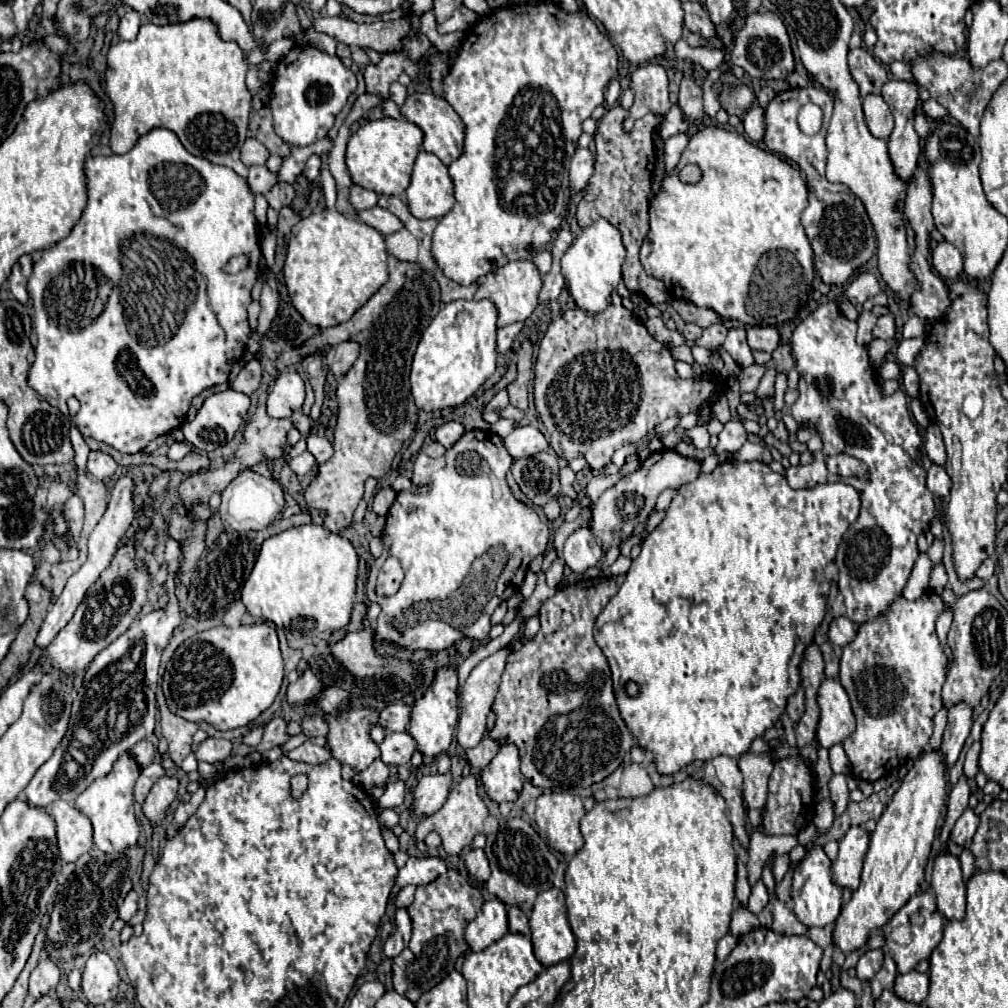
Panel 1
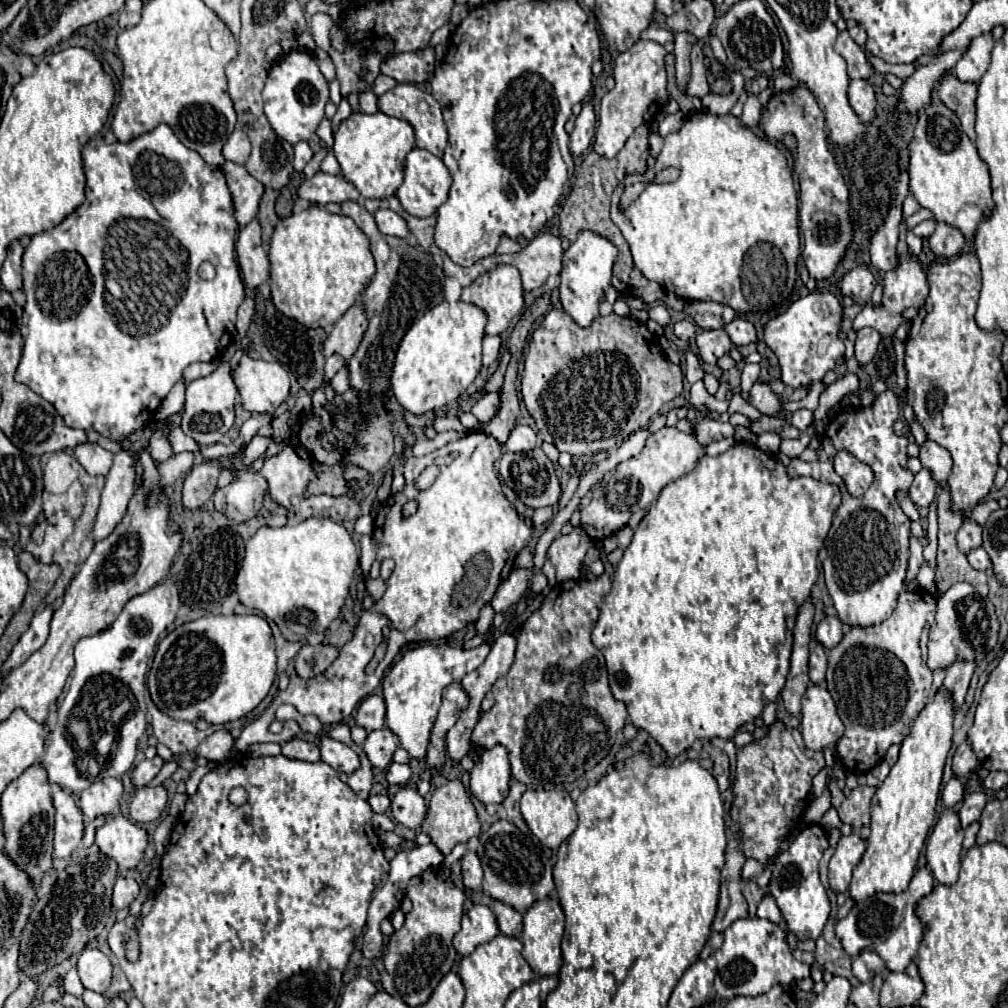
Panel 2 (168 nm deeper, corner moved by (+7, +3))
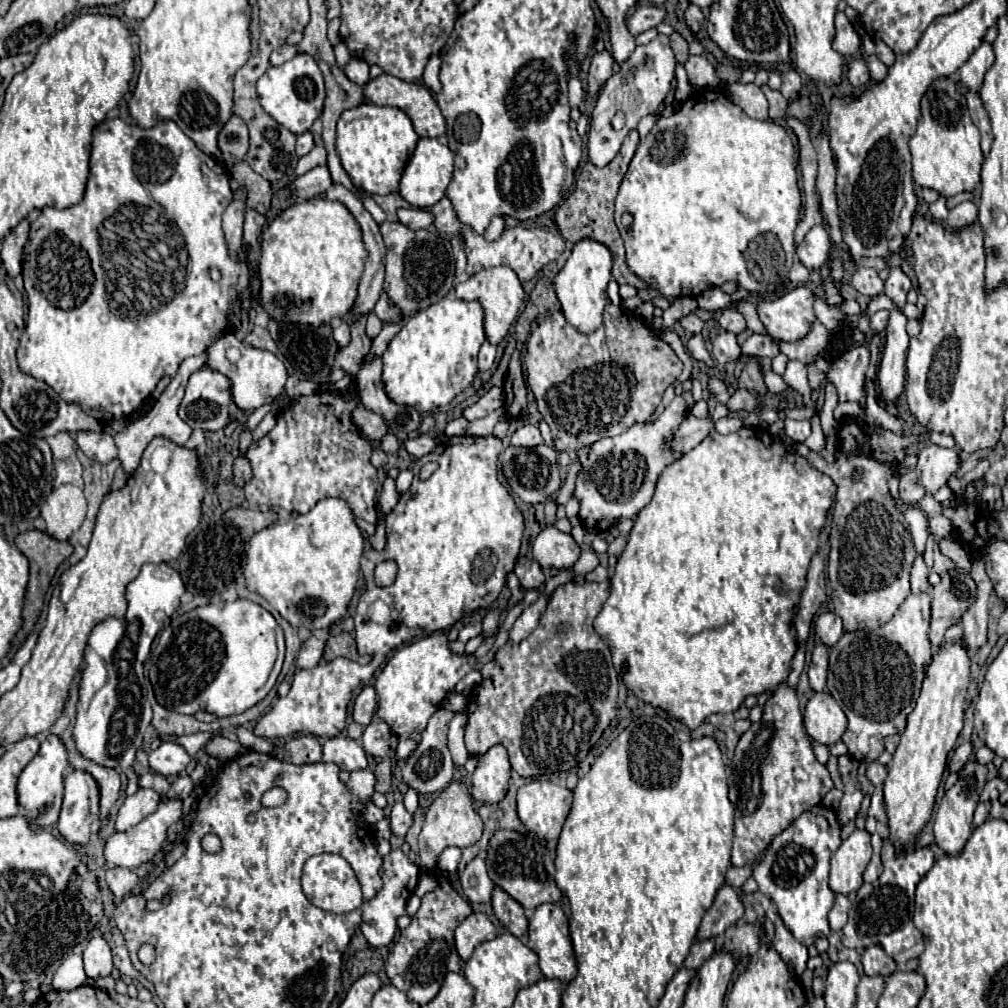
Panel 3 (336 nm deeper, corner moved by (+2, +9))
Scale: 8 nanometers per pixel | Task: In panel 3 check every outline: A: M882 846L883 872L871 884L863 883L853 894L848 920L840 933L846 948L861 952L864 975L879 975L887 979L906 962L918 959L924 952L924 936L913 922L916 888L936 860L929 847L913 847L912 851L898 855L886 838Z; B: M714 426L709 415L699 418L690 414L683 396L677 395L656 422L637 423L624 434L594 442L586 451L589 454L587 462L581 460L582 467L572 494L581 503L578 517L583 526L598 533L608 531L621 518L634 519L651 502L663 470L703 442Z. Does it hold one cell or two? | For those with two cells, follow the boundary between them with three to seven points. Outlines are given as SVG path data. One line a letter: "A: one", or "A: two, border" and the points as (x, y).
A: two, border (860, 951), (869, 945), (878, 944), (899, 967)
B: two, border (688, 412), (668, 441), (670, 448), (682, 454)

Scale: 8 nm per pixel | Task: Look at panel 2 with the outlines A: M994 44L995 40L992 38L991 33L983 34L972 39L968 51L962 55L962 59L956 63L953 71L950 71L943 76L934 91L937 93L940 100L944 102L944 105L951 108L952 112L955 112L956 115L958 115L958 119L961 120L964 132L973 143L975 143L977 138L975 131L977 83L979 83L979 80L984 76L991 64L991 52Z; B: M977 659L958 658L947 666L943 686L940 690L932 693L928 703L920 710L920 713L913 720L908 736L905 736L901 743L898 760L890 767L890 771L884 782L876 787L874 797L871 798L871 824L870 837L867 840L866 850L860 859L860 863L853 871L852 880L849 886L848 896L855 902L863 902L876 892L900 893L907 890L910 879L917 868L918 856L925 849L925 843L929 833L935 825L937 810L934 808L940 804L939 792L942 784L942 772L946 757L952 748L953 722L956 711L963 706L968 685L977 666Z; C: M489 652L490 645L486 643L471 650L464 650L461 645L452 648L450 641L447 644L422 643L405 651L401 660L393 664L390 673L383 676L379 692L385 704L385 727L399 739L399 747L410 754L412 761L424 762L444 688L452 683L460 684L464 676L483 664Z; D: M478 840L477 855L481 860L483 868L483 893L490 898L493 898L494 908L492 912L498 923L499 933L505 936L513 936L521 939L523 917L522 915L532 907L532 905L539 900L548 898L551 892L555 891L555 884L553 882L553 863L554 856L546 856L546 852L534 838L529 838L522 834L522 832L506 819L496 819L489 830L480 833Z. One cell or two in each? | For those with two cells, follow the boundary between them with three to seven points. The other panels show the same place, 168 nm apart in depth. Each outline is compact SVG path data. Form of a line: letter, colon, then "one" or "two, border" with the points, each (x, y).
A: two, border (953, 71), (960, 80), (976, 83)
B: two, border (943, 687), (950, 692), (952, 705), (957, 710)
C: one
D: two, border (496, 901), (502, 901), (522, 914)

